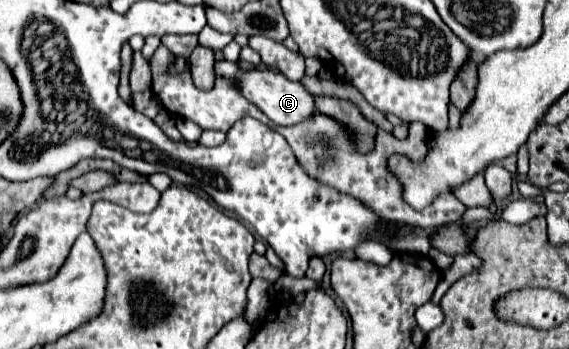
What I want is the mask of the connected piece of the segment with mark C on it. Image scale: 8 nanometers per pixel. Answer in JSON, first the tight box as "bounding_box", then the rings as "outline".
{"bounding_box":[215,60,317,126],"outline":[[[223,60],[223,62],[215,64],[215,74],[223,74],[223,76],[229,76],[229,78],[237,80],[239,88],[241,88],[241,94],[245,94],[245,98],[249,102],[253,102],[261,112],[265,112],[265,116],[271,122],[275,122],[279,126],[301,124],[317,112],[315,98],[305,90],[305,86],[301,82],[291,82],[289,78],[279,74],[277,70],[271,70],[271,68],[263,66],[263,68],[255,68],[251,72],[241,72],[235,62]]]}

